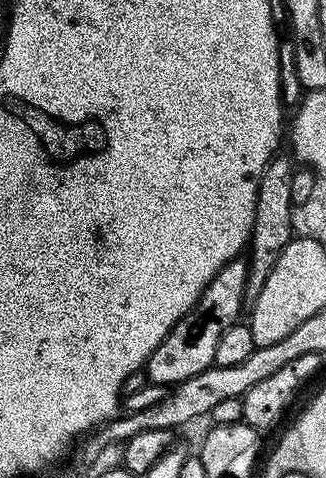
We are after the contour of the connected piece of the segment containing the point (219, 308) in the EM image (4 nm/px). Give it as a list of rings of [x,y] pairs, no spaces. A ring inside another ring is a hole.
[[[243,257],[235,258],[226,263],[216,273],[214,280],[206,284],[202,296],[170,328],[166,340],[154,348],[154,352],[148,358],[146,367],[147,381],[154,385],[171,388],[177,386],[182,380],[190,380],[190,376],[198,376],[198,372],[206,372],[206,368],[214,365],[214,347],[218,345],[218,339],[226,328],[237,325],[241,321],[240,308],[245,307],[244,288],[248,275],[248,263]]]

